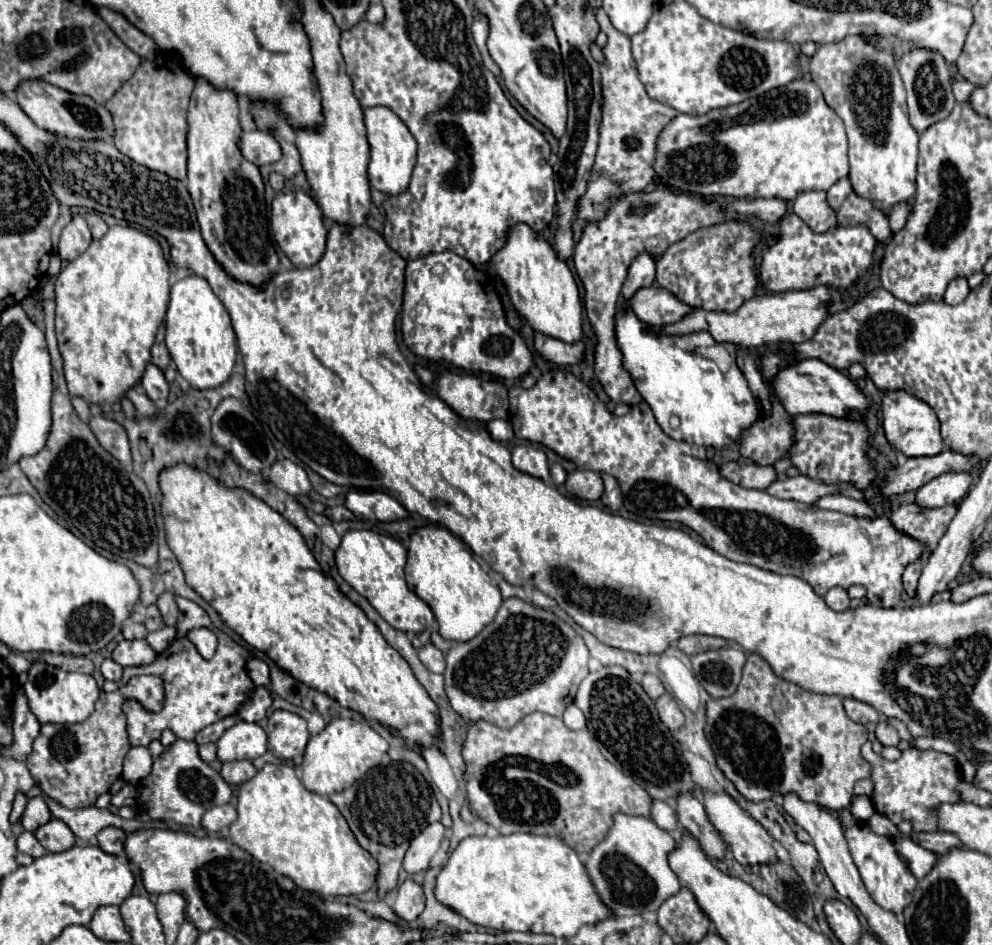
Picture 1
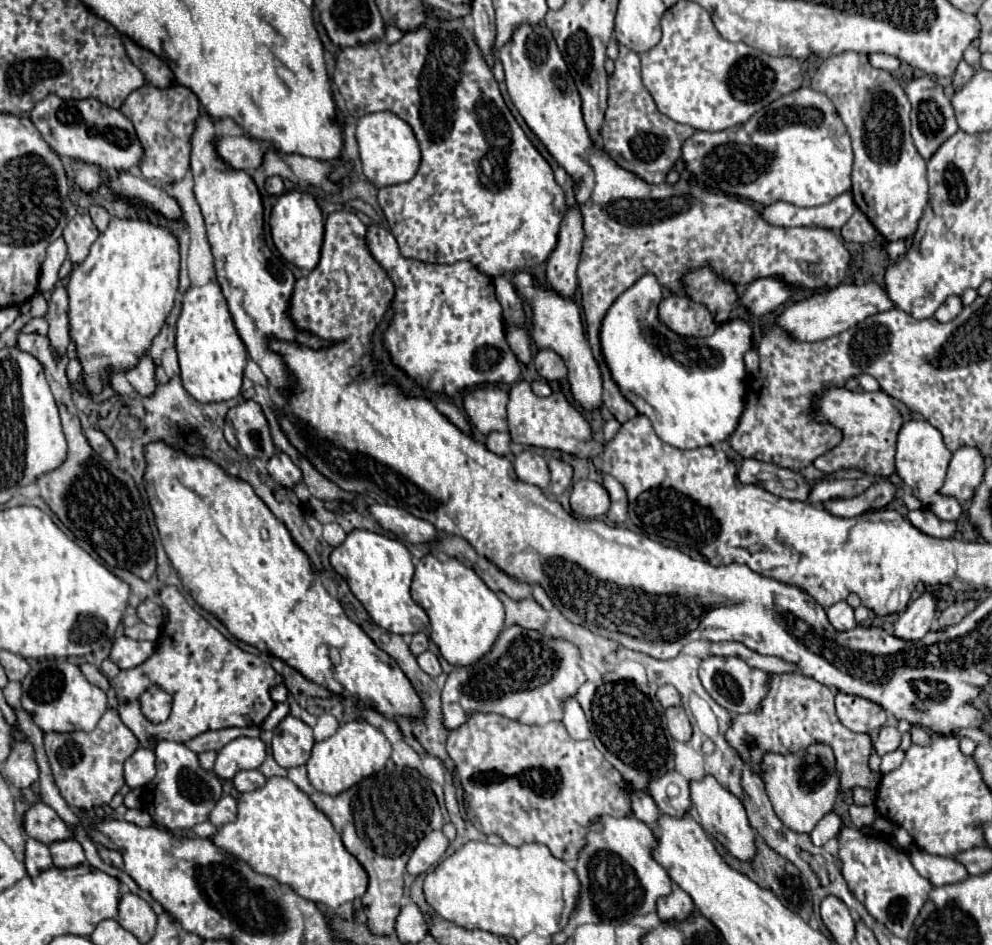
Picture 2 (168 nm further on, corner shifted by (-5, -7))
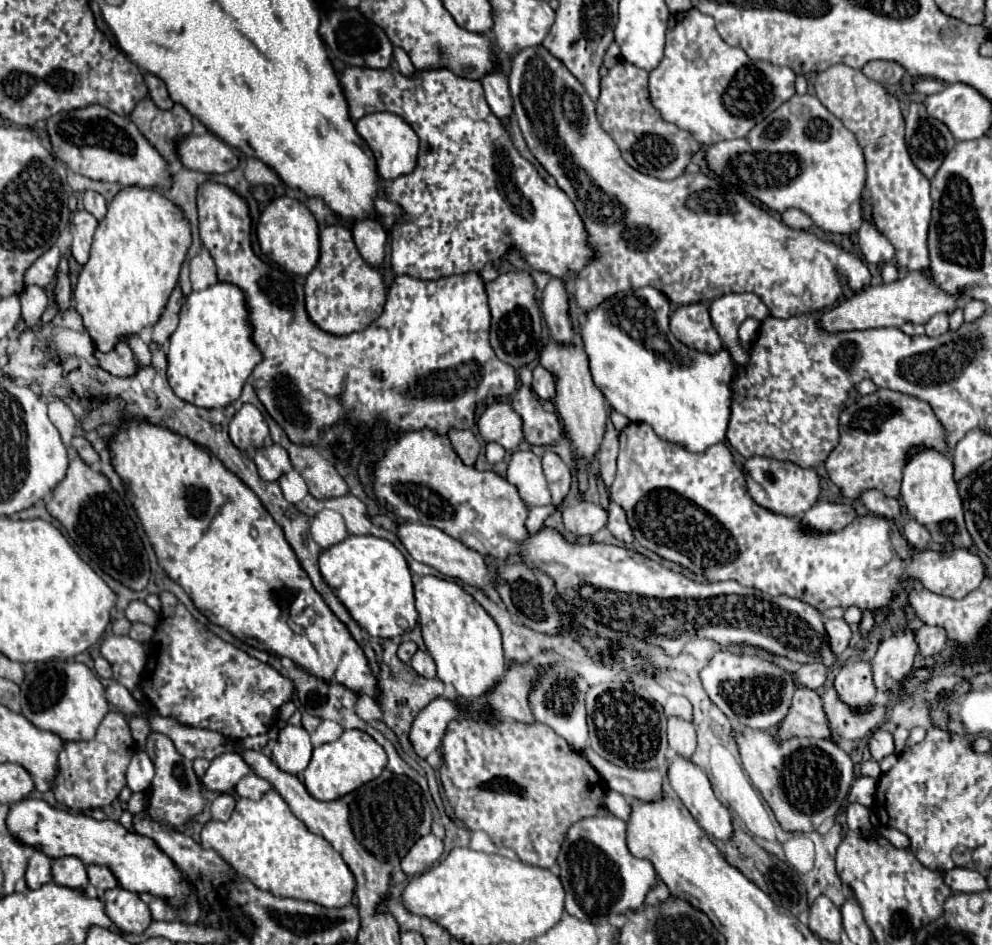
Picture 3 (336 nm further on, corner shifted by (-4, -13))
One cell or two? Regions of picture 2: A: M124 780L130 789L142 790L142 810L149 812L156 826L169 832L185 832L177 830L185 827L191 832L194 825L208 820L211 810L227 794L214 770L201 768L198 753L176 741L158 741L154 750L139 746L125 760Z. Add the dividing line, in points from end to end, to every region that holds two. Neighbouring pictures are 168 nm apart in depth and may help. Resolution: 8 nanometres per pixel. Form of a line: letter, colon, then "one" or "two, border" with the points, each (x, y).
A: two, border (154, 750), (154, 777), (141, 789)

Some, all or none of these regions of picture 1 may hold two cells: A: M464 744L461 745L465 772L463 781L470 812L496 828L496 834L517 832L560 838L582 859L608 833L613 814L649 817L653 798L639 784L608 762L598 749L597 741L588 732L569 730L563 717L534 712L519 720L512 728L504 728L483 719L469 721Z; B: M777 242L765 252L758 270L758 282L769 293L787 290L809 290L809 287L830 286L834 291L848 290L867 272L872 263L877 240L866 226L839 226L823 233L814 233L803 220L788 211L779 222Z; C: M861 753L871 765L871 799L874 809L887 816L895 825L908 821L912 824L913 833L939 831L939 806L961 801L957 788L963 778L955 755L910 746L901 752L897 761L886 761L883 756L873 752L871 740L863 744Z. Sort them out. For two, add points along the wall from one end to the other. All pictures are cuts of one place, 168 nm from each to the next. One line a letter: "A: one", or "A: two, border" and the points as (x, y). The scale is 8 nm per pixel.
A: one
B: one
C: one

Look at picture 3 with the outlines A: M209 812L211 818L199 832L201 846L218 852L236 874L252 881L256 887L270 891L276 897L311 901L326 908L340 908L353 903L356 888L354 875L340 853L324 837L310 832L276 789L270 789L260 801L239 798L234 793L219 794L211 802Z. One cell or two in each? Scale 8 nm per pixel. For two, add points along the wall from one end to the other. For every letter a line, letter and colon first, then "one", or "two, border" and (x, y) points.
A: two, border (237, 797), (233, 811), (226, 820), (210, 818)

